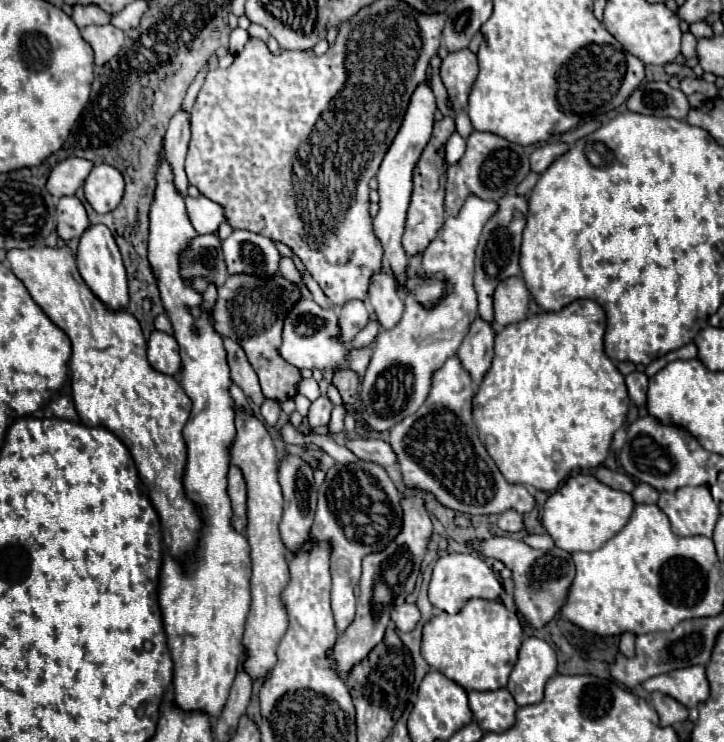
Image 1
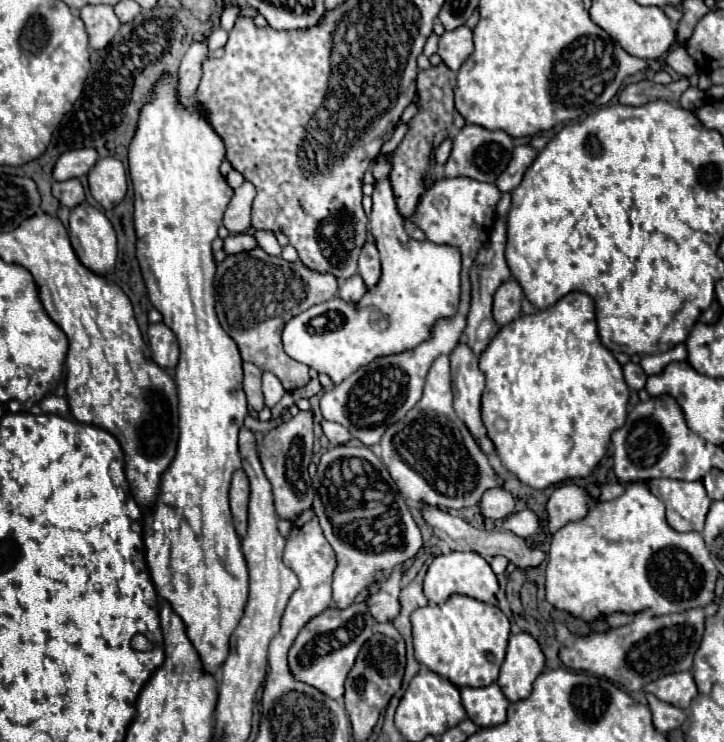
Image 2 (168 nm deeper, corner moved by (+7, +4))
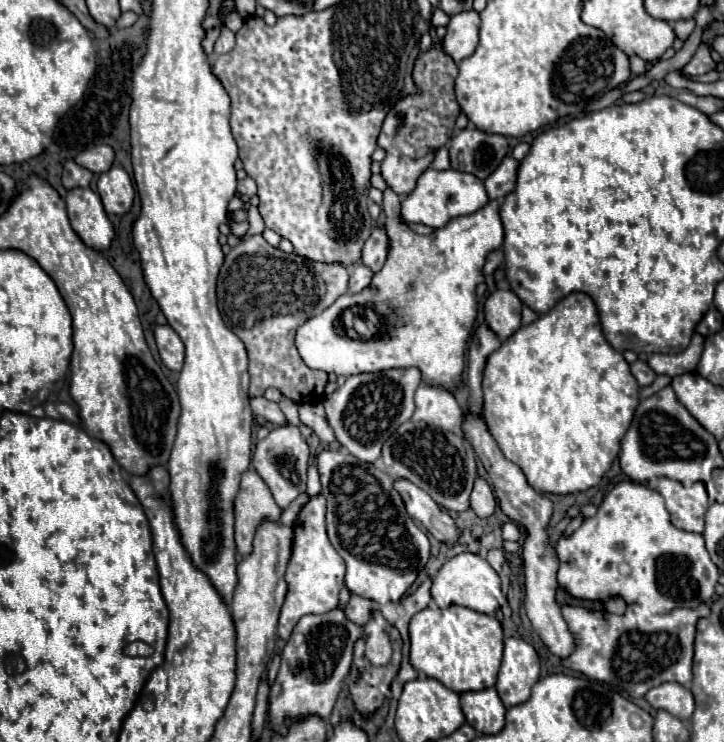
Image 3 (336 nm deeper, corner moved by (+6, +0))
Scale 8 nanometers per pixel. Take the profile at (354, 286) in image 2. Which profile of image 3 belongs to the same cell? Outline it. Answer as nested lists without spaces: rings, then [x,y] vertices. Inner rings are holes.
[[[355,262],[349,266],[349,292],[361,292],[369,286],[373,270],[363,262]]]

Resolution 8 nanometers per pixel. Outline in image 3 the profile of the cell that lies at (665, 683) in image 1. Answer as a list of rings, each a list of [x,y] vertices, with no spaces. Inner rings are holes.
[[[667,682],[649,690],[645,698],[655,710],[667,710],[669,714],[673,714],[675,718],[683,722],[691,718],[693,708],[695,708],[693,694],[685,686],[675,684],[675,682]]]

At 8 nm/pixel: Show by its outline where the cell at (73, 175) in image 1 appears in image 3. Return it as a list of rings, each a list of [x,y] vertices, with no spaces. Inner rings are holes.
[[[107,144],[95,146],[93,150],[81,152],[81,154],[77,156],[77,162],[81,162],[81,166],[93,170],[95,174],[107,172],[107,170],[113,166],[113,160],[115,160],[115,152],[113,152],[113,148],[107,146]]]

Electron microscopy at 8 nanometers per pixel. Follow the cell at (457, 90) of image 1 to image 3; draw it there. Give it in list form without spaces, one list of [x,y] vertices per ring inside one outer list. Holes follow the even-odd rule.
[[[475,10],[459,12],[451,16],[447,24],[447,34],[443,38],[445,52],[459,64],[463,58],[475,52],[479,44],[479,14]]]

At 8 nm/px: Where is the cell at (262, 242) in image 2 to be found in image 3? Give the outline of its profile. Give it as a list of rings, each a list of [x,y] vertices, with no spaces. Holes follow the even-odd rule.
[[[249,206],[249,230],[247,234],[253,236],[253,234],[263,234],[265,230],[265,224],[263,224],[263,218],[257,210],[257,206]]]

